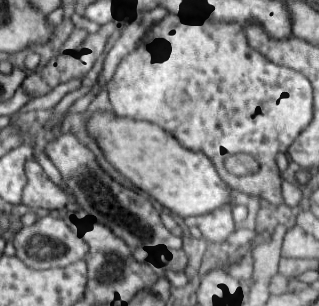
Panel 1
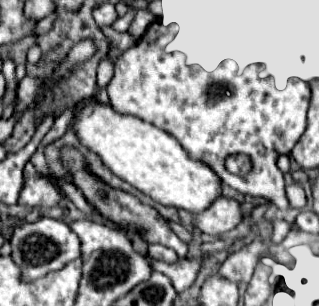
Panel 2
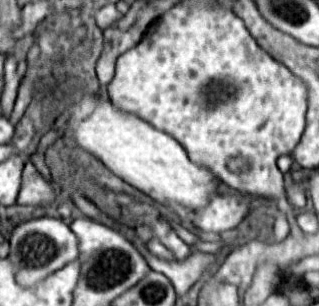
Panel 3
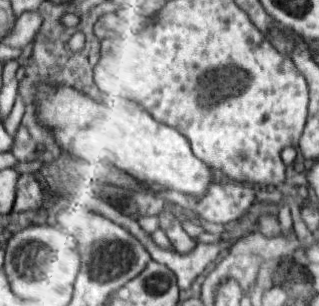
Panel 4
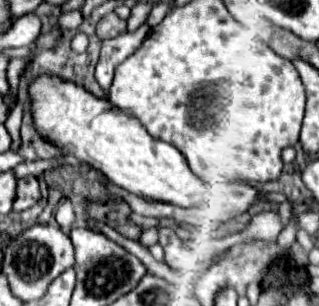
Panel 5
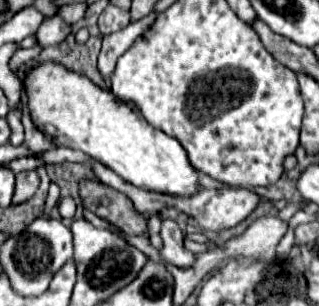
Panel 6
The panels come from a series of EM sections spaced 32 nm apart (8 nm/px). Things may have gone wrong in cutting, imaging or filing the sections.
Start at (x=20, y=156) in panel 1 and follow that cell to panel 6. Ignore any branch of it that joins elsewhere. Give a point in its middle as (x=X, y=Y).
(x=3, y=183)

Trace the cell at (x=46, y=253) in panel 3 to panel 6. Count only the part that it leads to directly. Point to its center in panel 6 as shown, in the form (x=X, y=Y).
(x=31, y=258)

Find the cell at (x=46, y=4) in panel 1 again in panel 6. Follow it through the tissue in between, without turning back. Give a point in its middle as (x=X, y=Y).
(x=22, y=25)

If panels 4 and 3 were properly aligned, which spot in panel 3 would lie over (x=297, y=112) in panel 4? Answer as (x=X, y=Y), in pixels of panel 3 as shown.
(x=294, y=120)

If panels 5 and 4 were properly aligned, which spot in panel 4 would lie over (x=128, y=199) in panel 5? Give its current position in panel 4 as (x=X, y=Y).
(x=132, y=183)

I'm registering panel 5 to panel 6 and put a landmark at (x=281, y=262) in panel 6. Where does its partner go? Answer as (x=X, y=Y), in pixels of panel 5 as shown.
(x=282, y=254)

